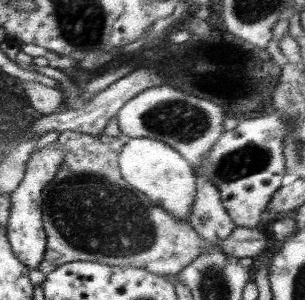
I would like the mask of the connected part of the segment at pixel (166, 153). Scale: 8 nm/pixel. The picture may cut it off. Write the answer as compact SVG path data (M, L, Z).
M130 138L119 148L118 165L123 180L129 185L173 217L188 221L197 194L196 178L194 168L177 150L152 138Z

